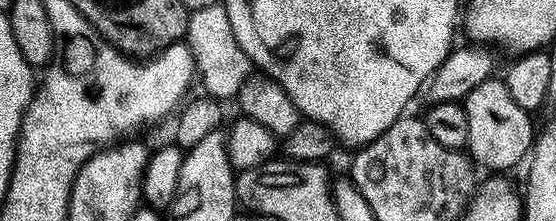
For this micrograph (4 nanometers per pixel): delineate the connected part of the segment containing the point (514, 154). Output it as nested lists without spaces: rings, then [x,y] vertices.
[[[496,76],[487,78],[474,88],[474,92],[466,95],[462,105],[470,131],[466,150],[477,167],[485,166],[488,172],[508,172],[511,166],[529,157],[534,141],[533,115],[518,108],[503,80]]]

